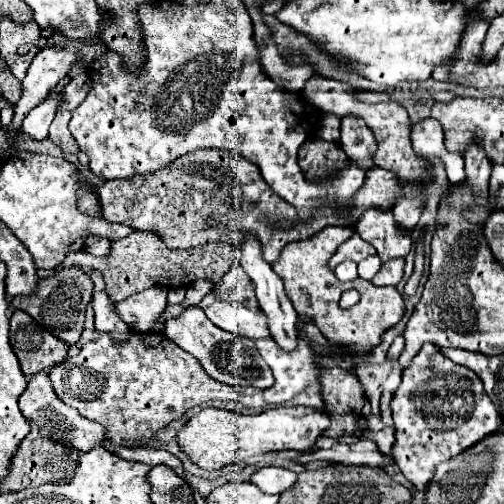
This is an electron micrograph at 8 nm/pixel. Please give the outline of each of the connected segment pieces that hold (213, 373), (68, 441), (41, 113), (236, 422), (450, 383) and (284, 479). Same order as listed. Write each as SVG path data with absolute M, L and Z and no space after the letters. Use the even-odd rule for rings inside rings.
M187 306L177 318L165 320L163 334L171 342L175 342L179 348L195 356L205 368L205 372L217 382L231 384L231 386L255 386L261 390L265 390L267 386L273 386L273 374L269 366L263 362L263 358L259 356L253 342L249 338L241 338L231 332L225 332L213 322L209 322L203 308L199 306Z
M47 372L35 374L35 376L29 380L25 392L19 396L19 408L21 408L23 416L39 428L39 434L41 434L41 436L49 436L49 440L53 440L55 444L61 444L61 446L69 446L69 450L77 450L79 440L83 440L81 444L85 446L85 450L81 450L81 452L89 452L91 446L97 448L97 446L101 446L101 444L107 440L107 436L103 434L103 432L105 432L103 426L99 426L97 422L91 422L91 420L83 418L77 410L73 410L71 406L63 404L63 402L55 396L53 386L51 386L51 382L49 382L49 378L47 378ZM87 436L93 436L93 444L87 442Z
M61 94L45 100L45 102L41 102L33 110L29 110L25 114L25 118L23 118L23 124L21 124L23 134L29 136L29 138L33 138L33 140L39 140L39 142L45 140L47 134L49 134L49 124L55 118L59 100L61 100Z
M275 406L259 414L237 416L227 408L203 408L177 434L181 448L189 458L207 470L223 468L231 462L243 462L249 456L271 450L301 450L307 452L315 440L329 428L329 412L311 406Z
M433 344L421 346L417 356L413 356L409 366L401 372L401 384L393 394L391 408L395 420L395 464L419 492L425 490L425 482L433 476L437 462L457 456L485 434L493 434L501 428L501 416L489 396L485 396L485 388L481 390L477 374L441 356ZM479 392L483 392L483 398L479 398Z
M263 466L263 468L257 468L257 470L253 472L251 482L253 482L259 490L263 490L263 492L283 494L285 490L289 490L289 488L297 482L297 476L295 476L295 472L285 470L285 468Z

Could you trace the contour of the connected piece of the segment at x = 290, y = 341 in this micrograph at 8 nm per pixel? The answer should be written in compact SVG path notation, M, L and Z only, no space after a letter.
M245 232L243 234L243 242L241 242L241 266L247 272L247 276L253 280L255 284L255 294L259 300L261 310L269 316L269 330L275 338L275 342L283 348L283 350L293 350L293 346L297 346L297 336L295 336L295 322L297 322L297 312L293 308L293 304L289 302L289 298L283 292L283 282L281 278L273 272L271 264L263 260L263 250L261 250L261 242L253 232Z

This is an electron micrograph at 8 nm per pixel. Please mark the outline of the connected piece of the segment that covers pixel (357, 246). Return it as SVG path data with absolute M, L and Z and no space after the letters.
M353 234L353 238L349 238L347 242L343 242L339 246L339 250L331 256L329 260L329 270L335 270L339 262L343 260L355 260L355 262L361 262L365 256L369 254L375 254L375 248L367 242L363 242L363 238L359 238L357 234Z

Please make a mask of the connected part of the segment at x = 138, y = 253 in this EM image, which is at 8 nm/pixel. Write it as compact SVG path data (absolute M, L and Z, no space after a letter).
M135 230L131 236L121 238L111 242L111 252L107 256L93 256L85 250L69 254L61 266L71 268L95 268L103 274L109 296L113 302L121 302L131 294L137 294L145 290L147 286L159 284L165 288L177 288L177 286L189 286L191 282L199 278L209 278L213 284L223 278L223 274L235 264L235 246L229 242L209 242L197 248L187 248L187 250L171 250L163 244L161 238L153 232L143 232Z

